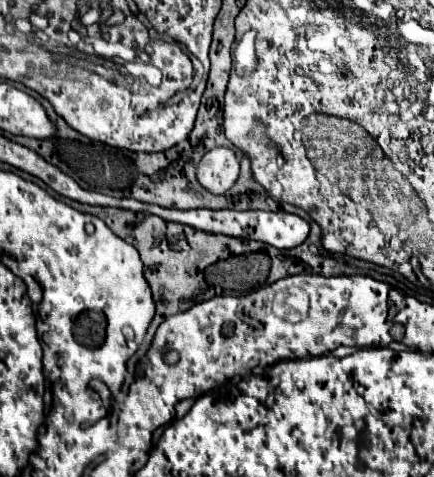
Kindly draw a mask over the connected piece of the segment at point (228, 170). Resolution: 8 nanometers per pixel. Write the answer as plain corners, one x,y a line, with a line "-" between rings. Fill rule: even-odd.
215,147
209,153
205,153
196,172
199,183
213,195
225,195
237,181
237,175
239,175
239,159
235,157
235,152
227,147

